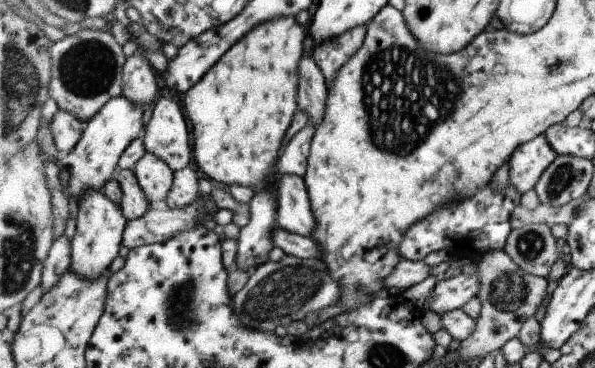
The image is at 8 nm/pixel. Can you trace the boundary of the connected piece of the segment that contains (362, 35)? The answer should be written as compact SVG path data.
M365 25L353 28L347 34L337 36L335 40L327 40L322 45L315 45L313 57L325 75L327 86L335 84L337 74L363 48L367 35L368 25Z

